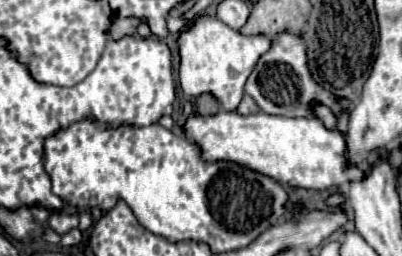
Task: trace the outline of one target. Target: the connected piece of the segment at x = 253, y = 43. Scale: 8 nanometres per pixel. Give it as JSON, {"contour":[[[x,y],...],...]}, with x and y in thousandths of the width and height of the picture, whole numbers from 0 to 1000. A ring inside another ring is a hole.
{"contour":[[[510,63],[480,78],[480,94],[445,133],[445,328],[460,375],[490,383],[500,367],[525,367],[560,438],[585,438],[609,367],[609,320],[624,289],[624,266],[634,266],[644,219],[669,203],[674,172],[679,148],[669,141],[604,141],[565,109],[565,94],[545,86],[540,70]]]}

